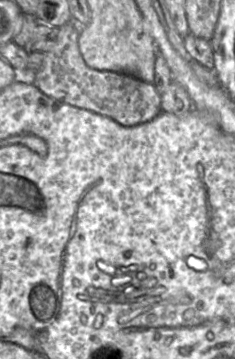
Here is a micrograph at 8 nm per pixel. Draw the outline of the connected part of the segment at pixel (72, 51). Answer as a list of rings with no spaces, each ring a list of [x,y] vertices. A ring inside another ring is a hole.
[[[72,20],[59,27],[54,46],[43,53],[44,61],[41,68],[29,78],[33,85],[49,97],[107,116],[123,126],[135,126],[155,118],[161,112],[161,95],[154,85],[129,74],[100,71],[87,66],[78,47],[79,31],[80,26]]]

